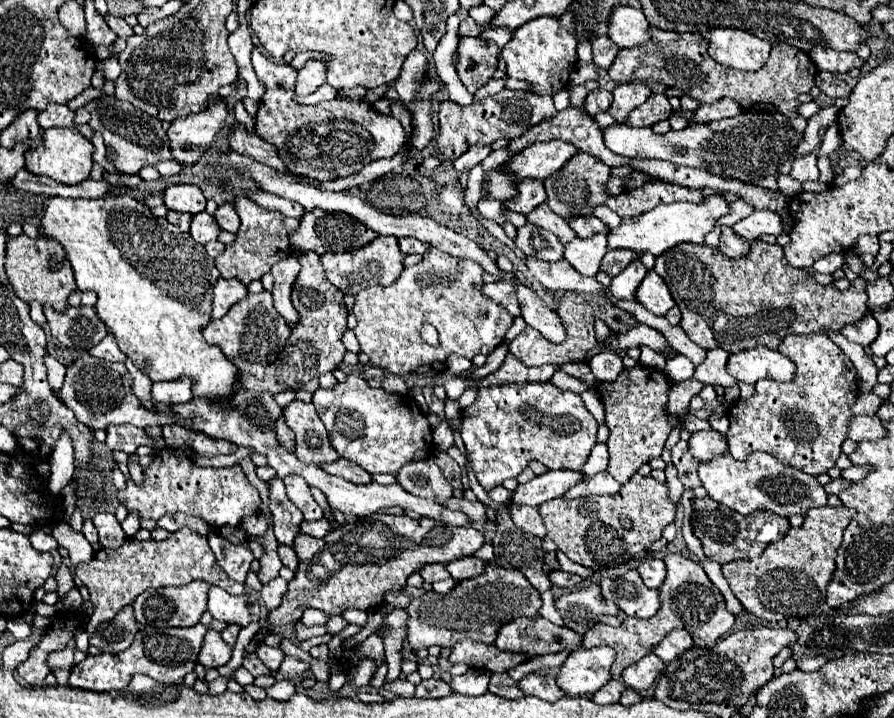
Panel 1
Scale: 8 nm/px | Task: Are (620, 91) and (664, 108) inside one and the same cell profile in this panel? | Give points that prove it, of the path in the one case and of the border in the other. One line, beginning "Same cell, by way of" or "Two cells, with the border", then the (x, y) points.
Two cells, with the border (624, 124), (630, 112), (644, 104), (653, 94)

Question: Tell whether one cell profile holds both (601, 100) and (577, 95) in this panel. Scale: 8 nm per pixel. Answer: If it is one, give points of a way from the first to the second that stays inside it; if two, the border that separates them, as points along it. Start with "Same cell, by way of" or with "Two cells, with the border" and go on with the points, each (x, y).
Two cells, with the border (582, 108), (586, 96), (588, 96), (590, 92), (597, 90), (599, 87)

